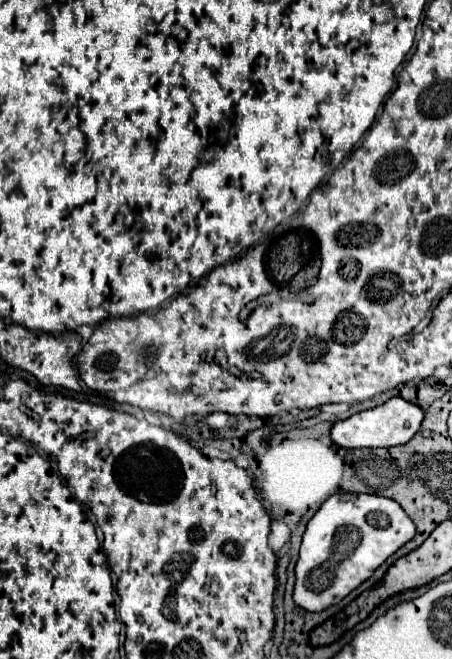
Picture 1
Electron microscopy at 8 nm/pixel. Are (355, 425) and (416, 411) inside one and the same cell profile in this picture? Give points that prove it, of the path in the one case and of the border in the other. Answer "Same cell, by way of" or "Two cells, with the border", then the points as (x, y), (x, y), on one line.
Same cell, by way of (385, 422)

